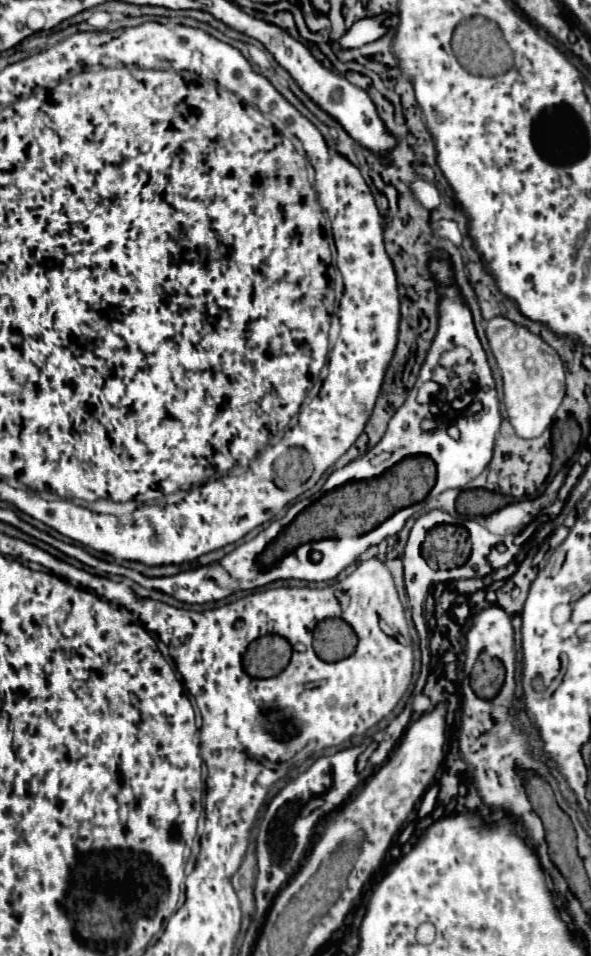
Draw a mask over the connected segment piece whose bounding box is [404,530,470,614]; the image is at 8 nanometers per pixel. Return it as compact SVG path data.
M410 530L410 538L408 538L408 544L406 544L406 552L404 552L404 580L406 580L406 591L404 588L404 592L408 592L412 614L414 614L414 610L420 610L422 604L426 606L428 590L434 584L462 578L464 576L462 574L464 566L468 570L468 562L470 562L470 558L468 558L458 568L452 568L452 570L432 570L426 564L426 556L422 552L422 542L428 536L430 536L430 530L426 530L426 532L412 532Z

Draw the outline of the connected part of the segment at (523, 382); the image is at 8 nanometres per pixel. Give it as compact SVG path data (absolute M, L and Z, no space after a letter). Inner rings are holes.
M496 316L486 324L486 338L492 354L502 370L504 380L504 406L508 410L510 424L520 438L536 438L550 424L566 394L564 366L554 348L530 334L526 328L512 324L510 320Z

